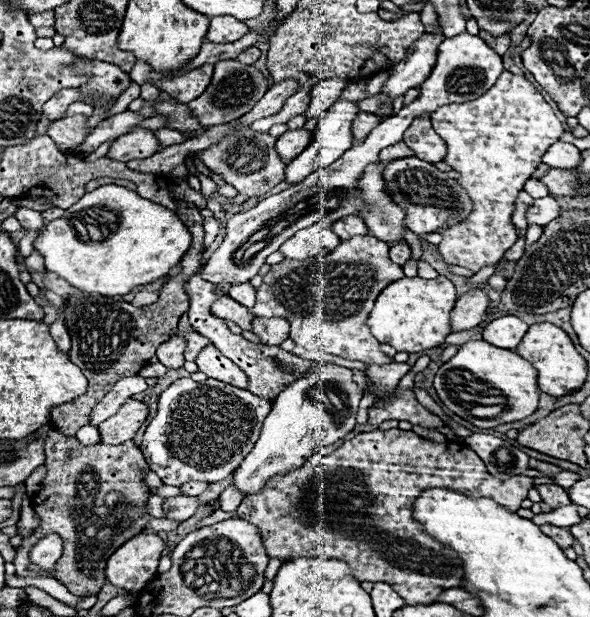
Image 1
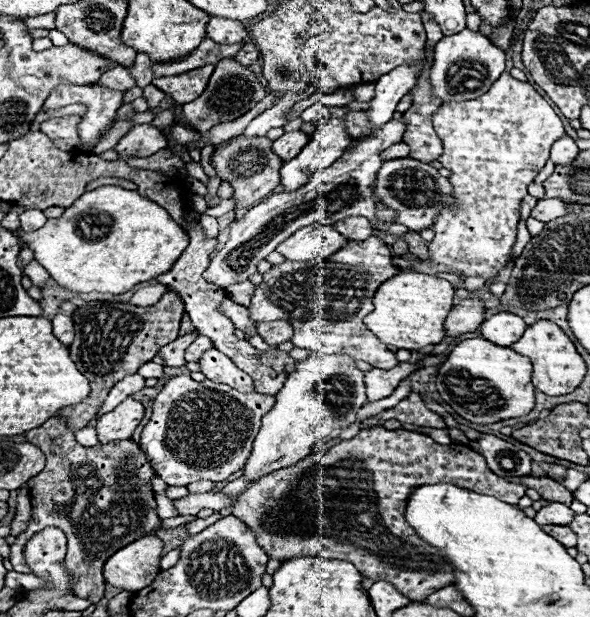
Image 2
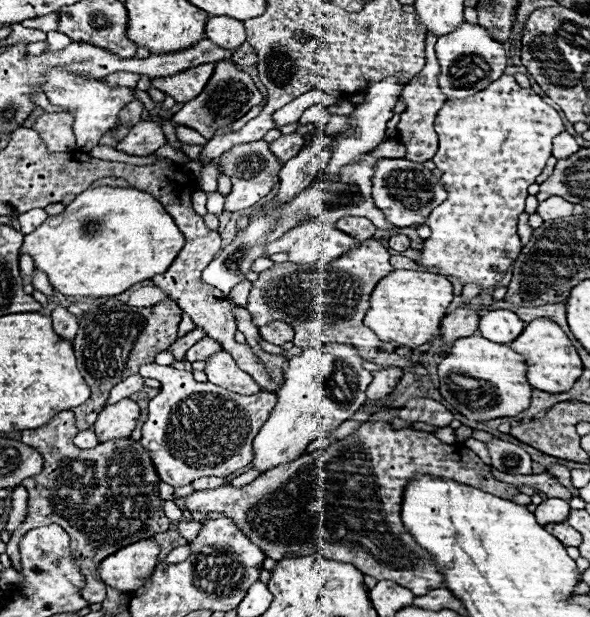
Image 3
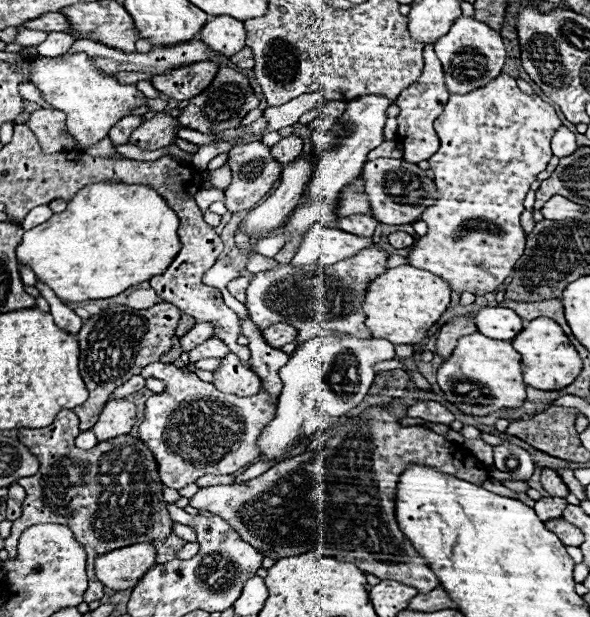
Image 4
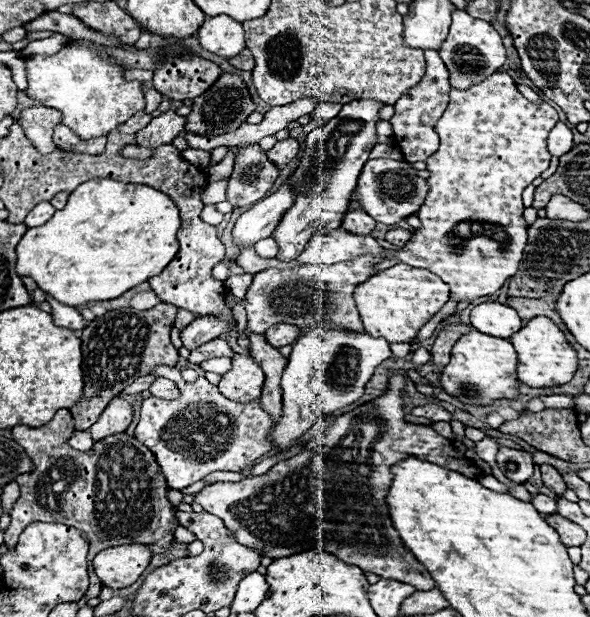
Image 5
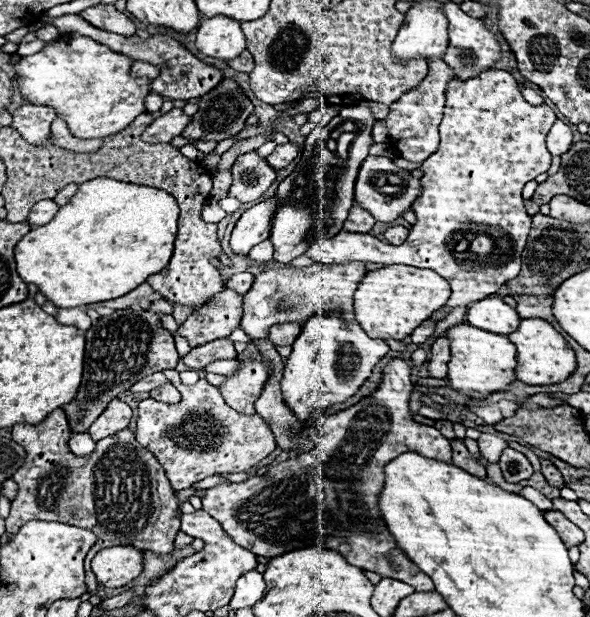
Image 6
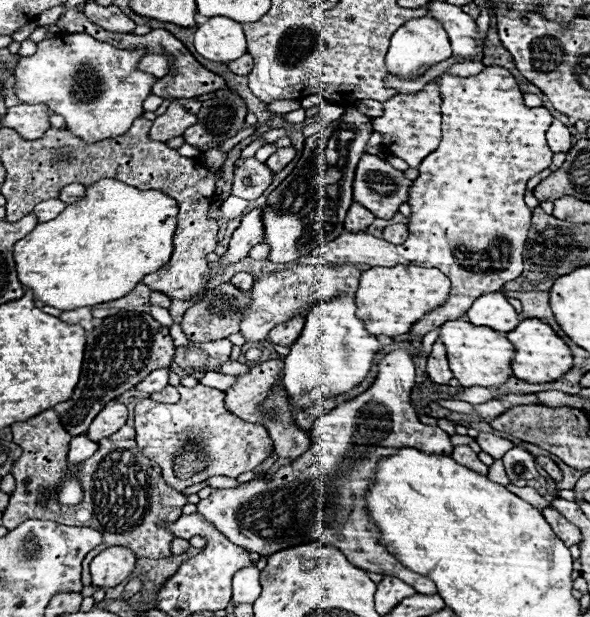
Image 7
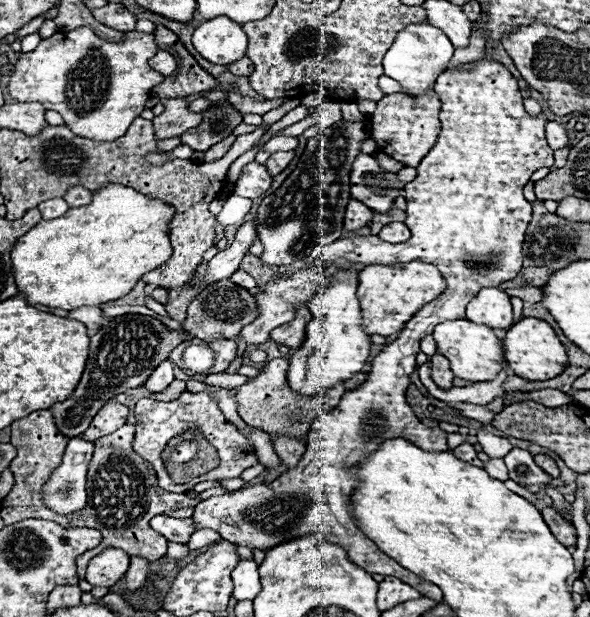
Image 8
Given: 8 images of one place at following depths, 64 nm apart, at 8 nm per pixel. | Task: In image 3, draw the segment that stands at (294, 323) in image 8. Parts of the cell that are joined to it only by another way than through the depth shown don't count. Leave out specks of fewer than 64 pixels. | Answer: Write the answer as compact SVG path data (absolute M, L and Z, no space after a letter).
M272 322L272 324L266 324L260 328L260 336L270 342L270 344L276 344L276 346L282 346L286 342L292 342L294 338L294 330L290 324L284 324L284 322Z

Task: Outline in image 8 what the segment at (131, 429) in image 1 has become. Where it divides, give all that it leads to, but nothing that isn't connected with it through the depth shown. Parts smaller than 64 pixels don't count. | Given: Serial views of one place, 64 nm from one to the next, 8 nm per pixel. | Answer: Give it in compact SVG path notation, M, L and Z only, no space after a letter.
M112 400L108 404L104 404L104 408L100 408L100 412L94 416L88 430L82 434L82 438L88 442L96 442L98 438L108 436L108 434L116 432L120 426L124 426L126 418L128 418L128 408L124 404L118 404Z

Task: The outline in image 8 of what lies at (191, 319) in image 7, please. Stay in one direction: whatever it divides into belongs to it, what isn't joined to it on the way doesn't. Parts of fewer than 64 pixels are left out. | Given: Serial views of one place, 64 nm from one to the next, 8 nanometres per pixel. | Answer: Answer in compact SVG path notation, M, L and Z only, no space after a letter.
M220 280L214 286L208 286L202 291L200 296L188 306L186 312L186 322L184 330L198 340L212 342L212 340L222 340L222 338L234 338L240 334L244 324L250 324L256 318L256 302L254 296L240 286L236 286L230 280Z

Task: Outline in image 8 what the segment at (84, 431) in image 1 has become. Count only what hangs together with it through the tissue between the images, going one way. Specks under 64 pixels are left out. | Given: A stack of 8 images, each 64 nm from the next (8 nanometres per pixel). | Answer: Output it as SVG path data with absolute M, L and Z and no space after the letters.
M76 436L68 442L62 464L44 486L44 502L54 512L76 512L86 504L86 470L94 444Z

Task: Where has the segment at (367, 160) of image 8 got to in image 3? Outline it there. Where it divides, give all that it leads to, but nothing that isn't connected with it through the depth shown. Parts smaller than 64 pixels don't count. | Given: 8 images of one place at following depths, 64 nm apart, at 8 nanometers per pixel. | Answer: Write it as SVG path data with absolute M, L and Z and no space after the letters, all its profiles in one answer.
M382 158L376 164L372 180L372 198L388 222L400 228L418 228L426 224L428 214L448 198L448 192L440 178L436 178L424 164L410 162L406 158Z

